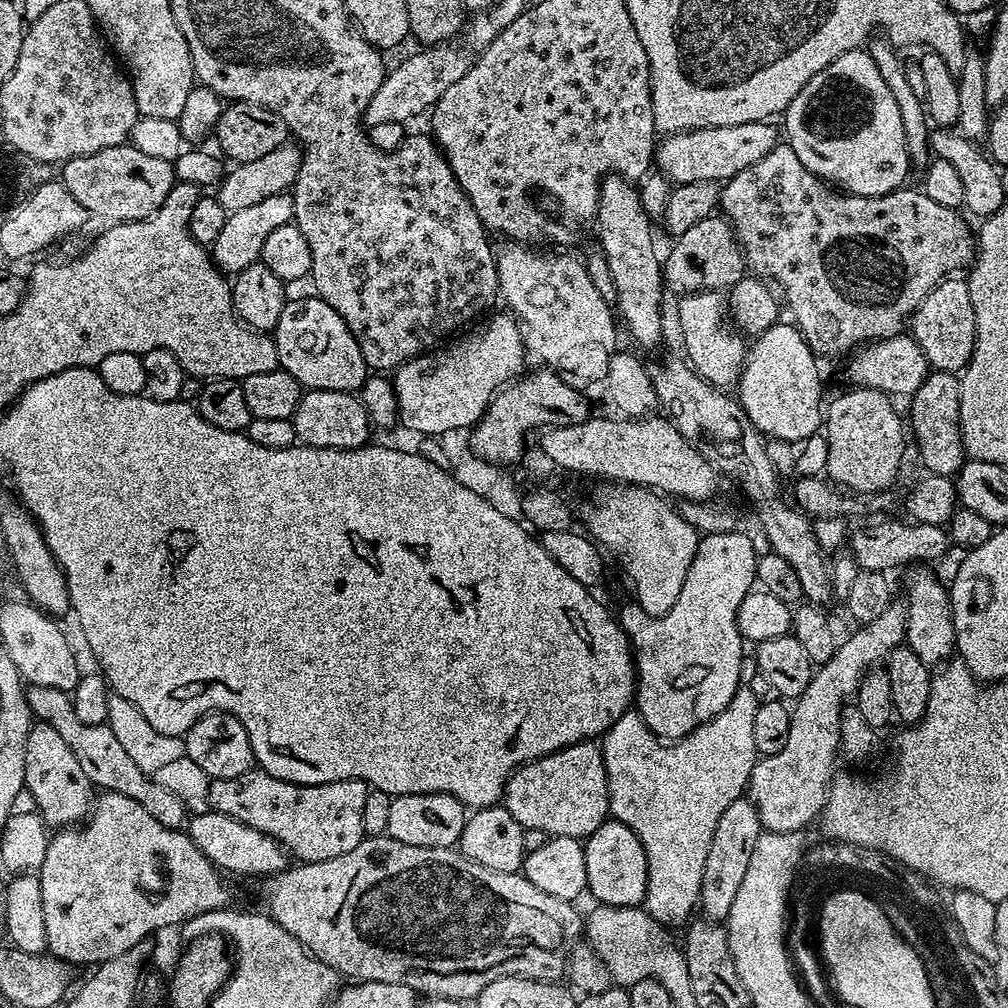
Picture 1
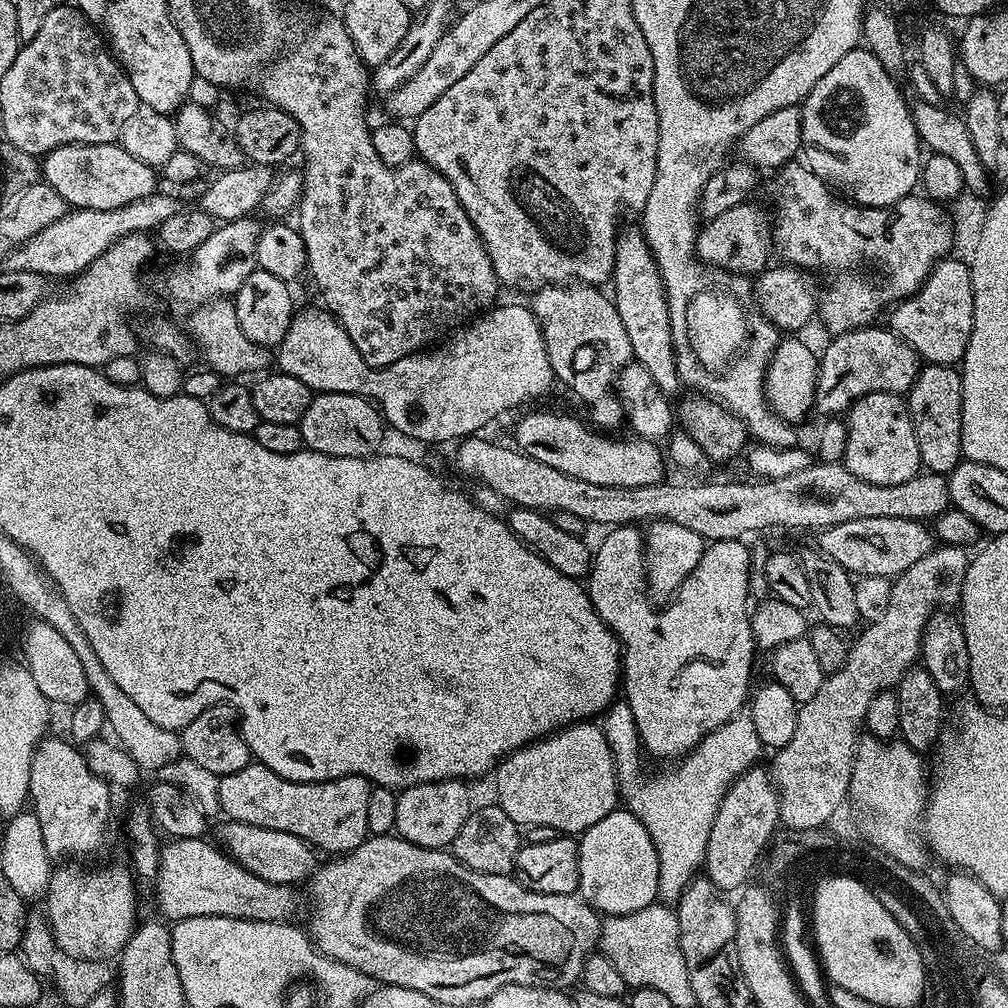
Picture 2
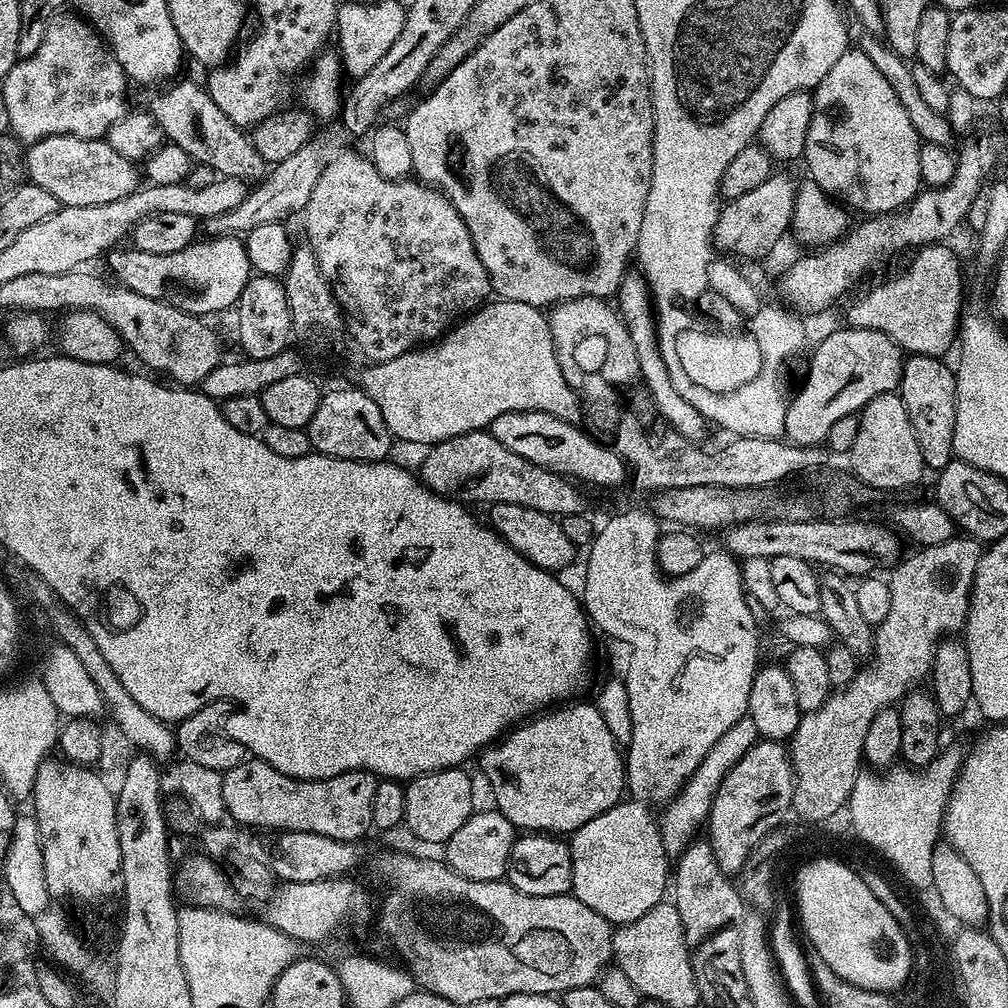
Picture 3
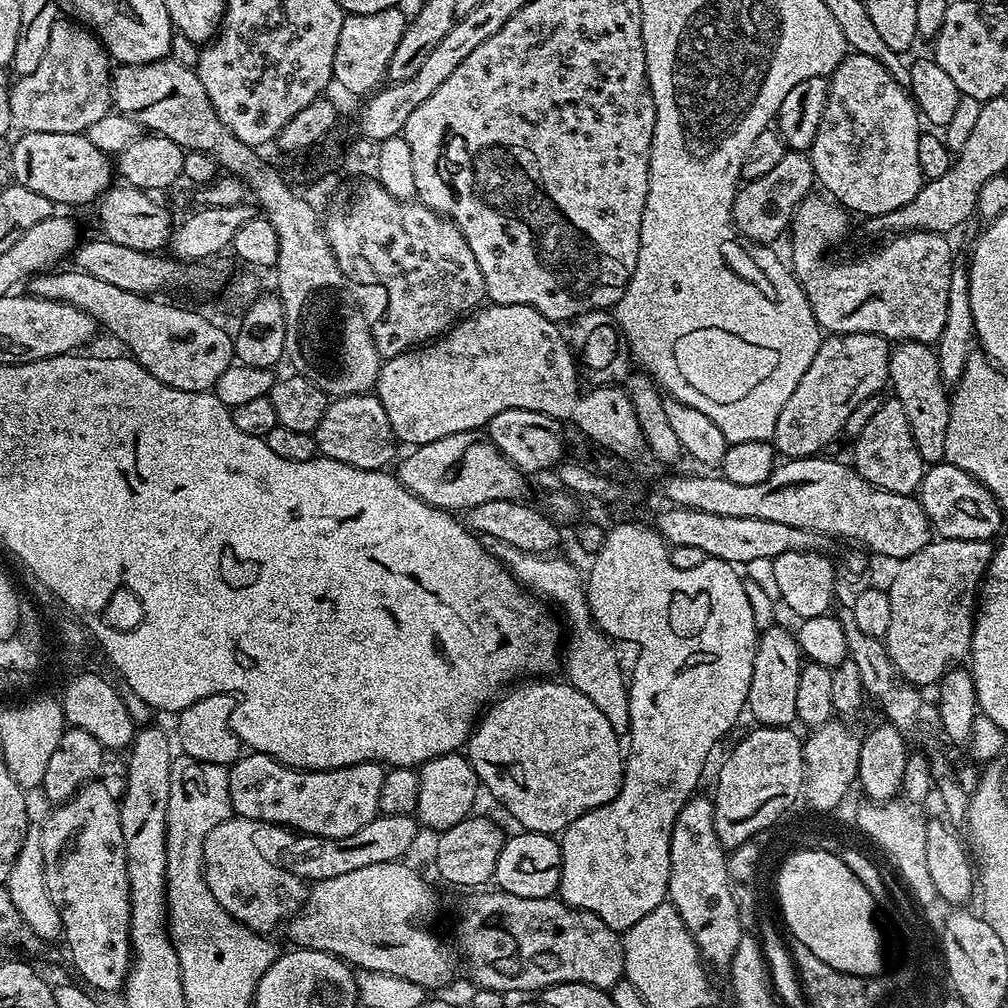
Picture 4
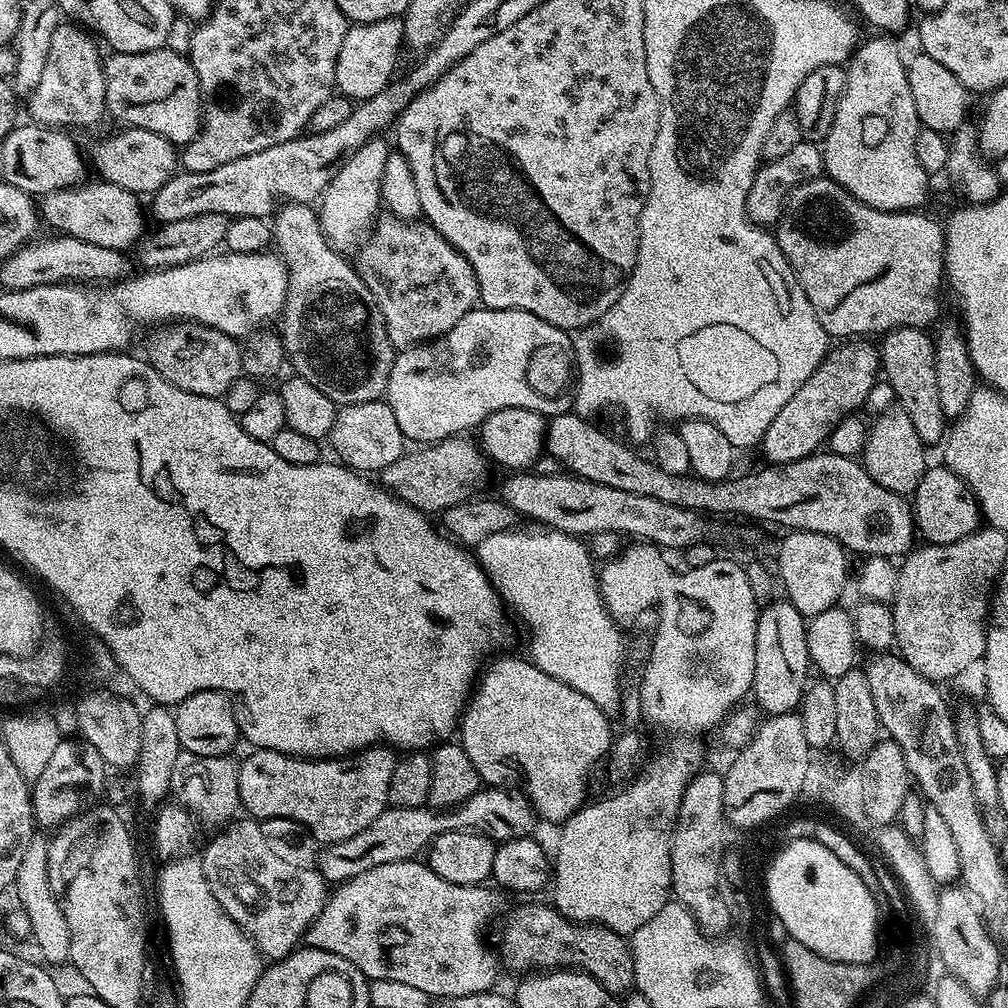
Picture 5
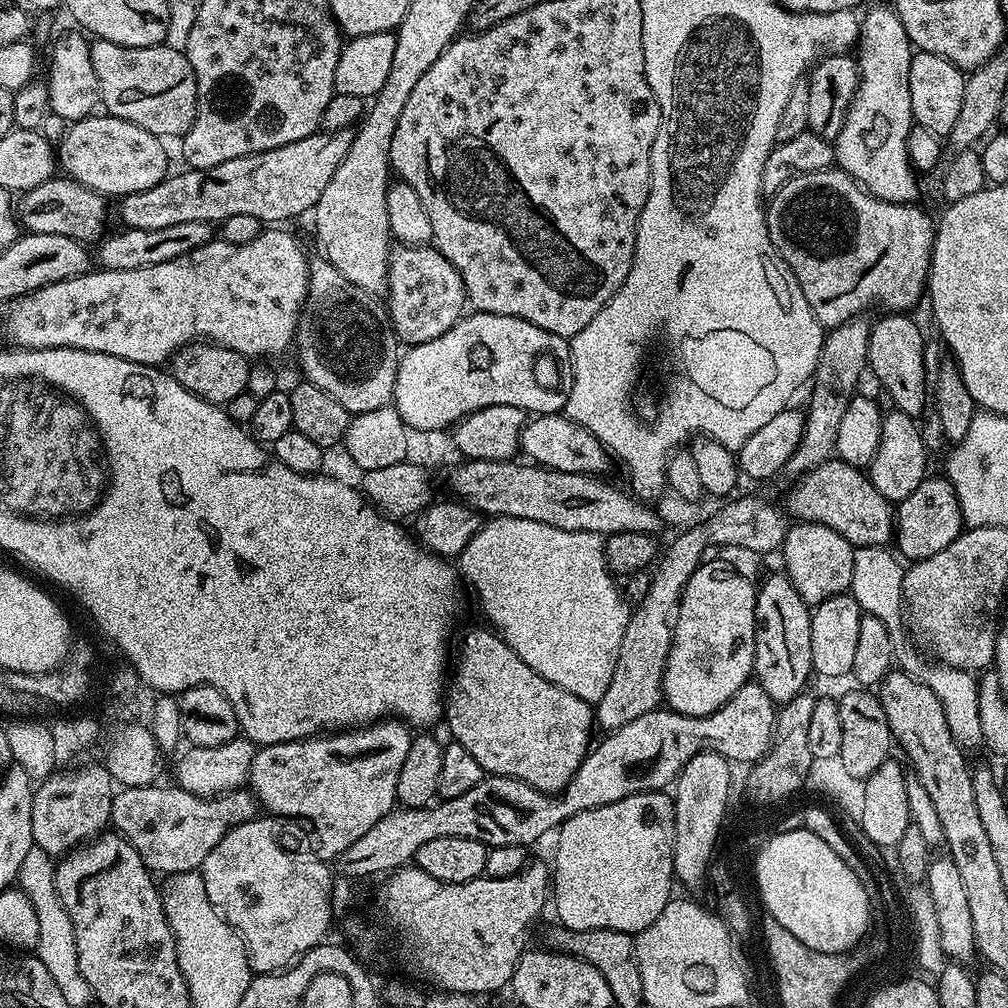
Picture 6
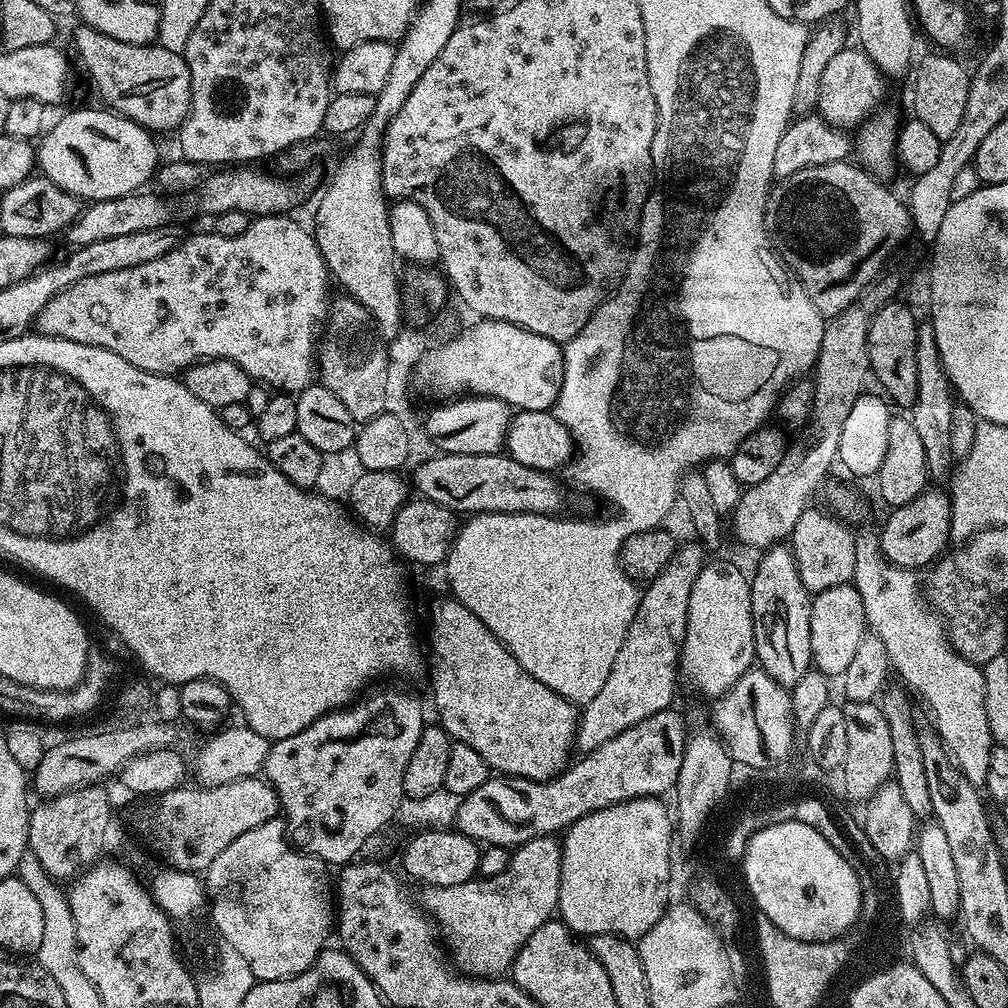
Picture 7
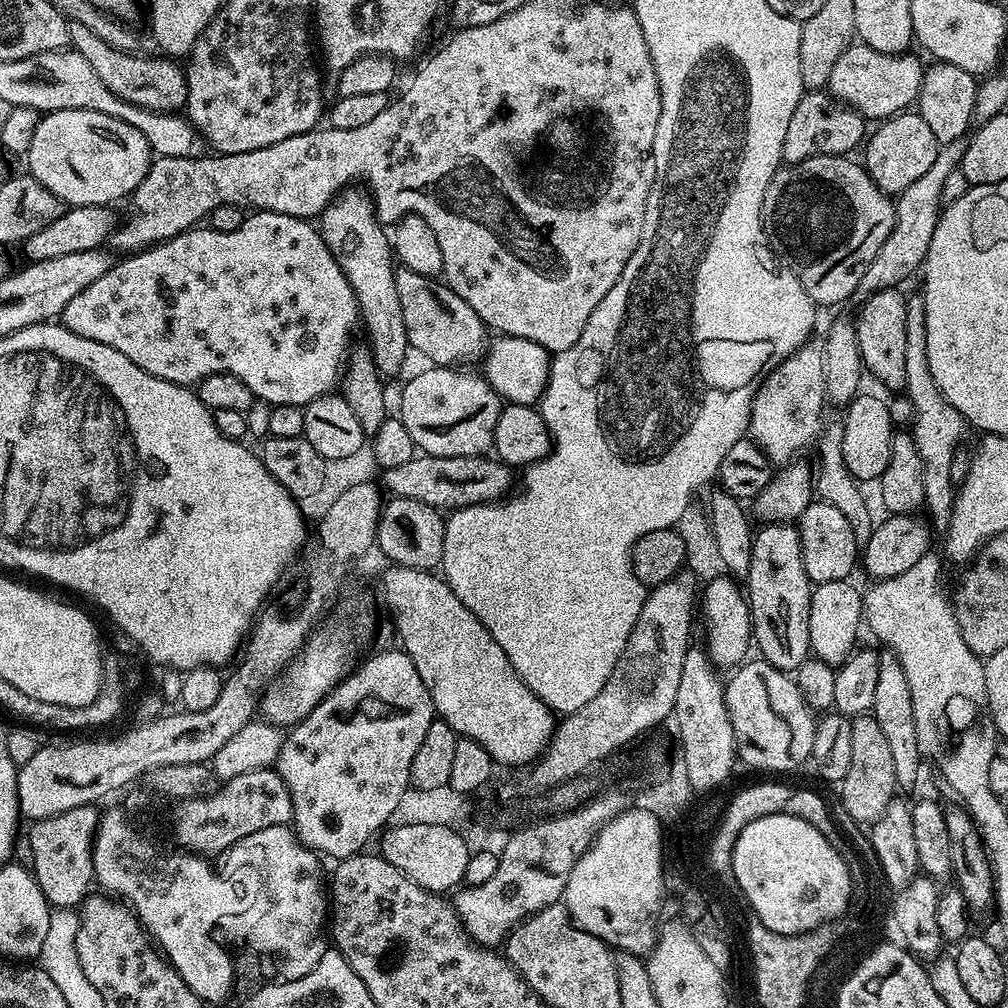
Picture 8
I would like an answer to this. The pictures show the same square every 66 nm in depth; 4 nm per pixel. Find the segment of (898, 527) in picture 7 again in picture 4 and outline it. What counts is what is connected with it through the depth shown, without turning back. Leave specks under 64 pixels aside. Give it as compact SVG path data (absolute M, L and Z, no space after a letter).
M947 462L933 464L925 471L918 489L918 499L922 510L926 510L926 518L932 523L933 533L945 540L992 540L1001 535L1000 527L1004 524L1006 512L1000 507L995 495L982 482Z

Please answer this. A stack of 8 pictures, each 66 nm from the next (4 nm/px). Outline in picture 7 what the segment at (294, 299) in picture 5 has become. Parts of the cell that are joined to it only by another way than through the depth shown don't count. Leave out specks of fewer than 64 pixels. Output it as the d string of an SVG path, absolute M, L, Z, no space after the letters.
M350 295L335 297L318 344L319 383L341 400L357 422L373 420L384 413L387 366L388 349L378 339L367 310Z

